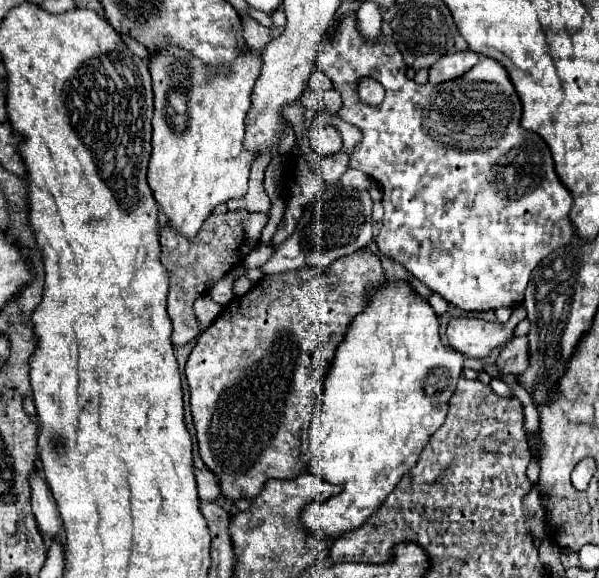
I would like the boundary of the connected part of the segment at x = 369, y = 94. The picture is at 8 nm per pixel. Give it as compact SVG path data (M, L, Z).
M360 78L358 82L358 98L364 102L364 104L370 104L370 106L378 106L382 100L384 100L384 86L378 84L374 78Z

